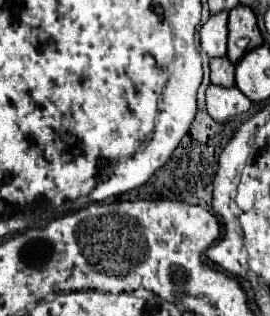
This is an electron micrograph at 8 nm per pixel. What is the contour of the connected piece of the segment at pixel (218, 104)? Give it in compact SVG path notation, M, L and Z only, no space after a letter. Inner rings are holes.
M210 84L206 88L206 106L208 106L208 114L214 120L228 122L236 114L246 112L252 106L252 102L236 86L226 88L226 86Z

